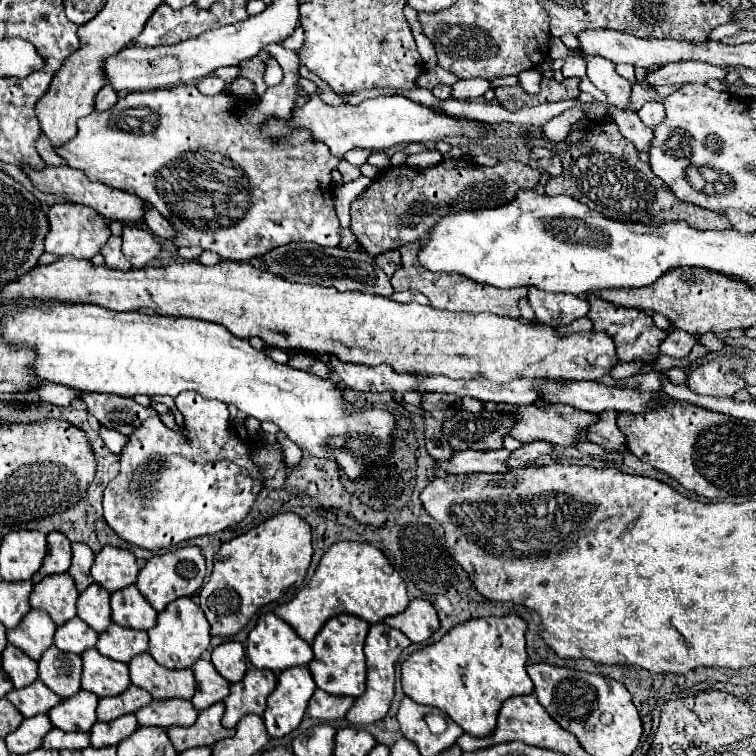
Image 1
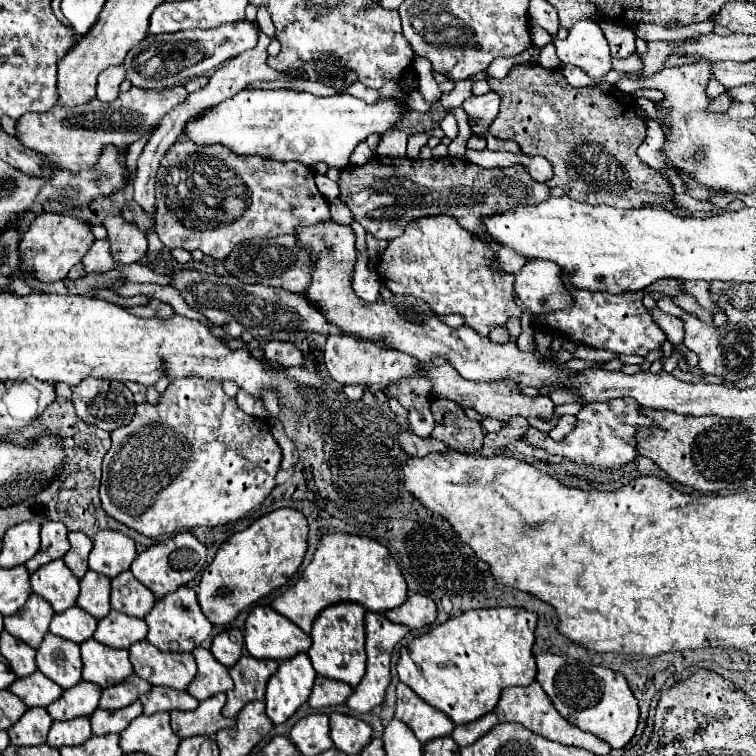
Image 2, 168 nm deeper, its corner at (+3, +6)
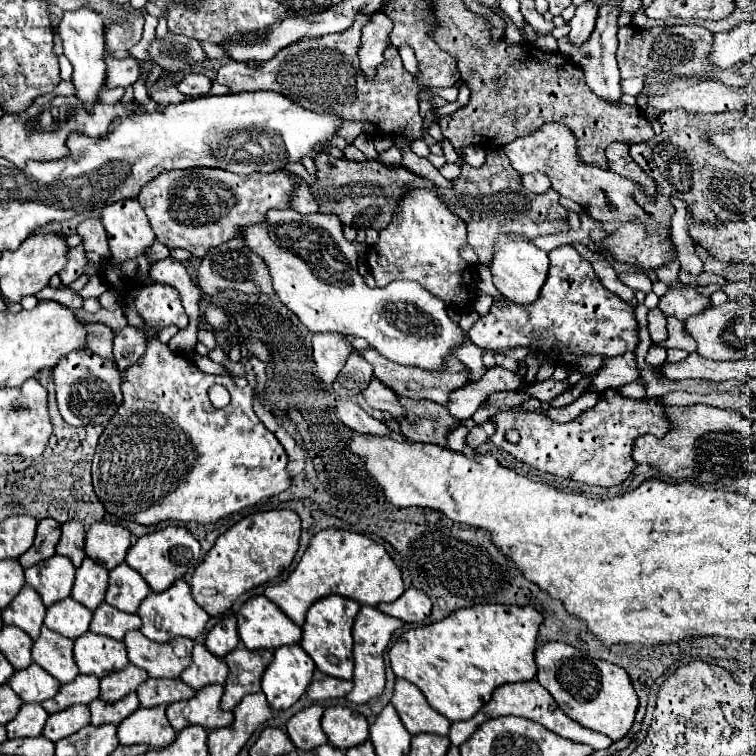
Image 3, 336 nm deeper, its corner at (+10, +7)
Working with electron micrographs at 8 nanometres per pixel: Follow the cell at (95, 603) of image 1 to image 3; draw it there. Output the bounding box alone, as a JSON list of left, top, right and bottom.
[72,558,108,610]

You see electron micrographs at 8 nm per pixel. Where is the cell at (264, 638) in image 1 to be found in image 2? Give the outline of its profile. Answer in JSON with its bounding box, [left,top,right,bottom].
[245,605,311,661]

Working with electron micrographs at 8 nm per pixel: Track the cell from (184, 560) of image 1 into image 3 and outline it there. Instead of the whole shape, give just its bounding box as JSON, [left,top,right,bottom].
[126,526,200,592]

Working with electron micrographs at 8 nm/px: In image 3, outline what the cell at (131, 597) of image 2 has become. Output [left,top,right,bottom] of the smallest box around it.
[106,564,150,614]

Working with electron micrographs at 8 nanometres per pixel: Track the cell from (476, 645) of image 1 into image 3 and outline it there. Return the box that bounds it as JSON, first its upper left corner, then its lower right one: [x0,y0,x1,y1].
[390,604,542,722]

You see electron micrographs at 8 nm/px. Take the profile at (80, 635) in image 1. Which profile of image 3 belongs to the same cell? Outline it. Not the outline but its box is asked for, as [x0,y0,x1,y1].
[44,598,92,640]

